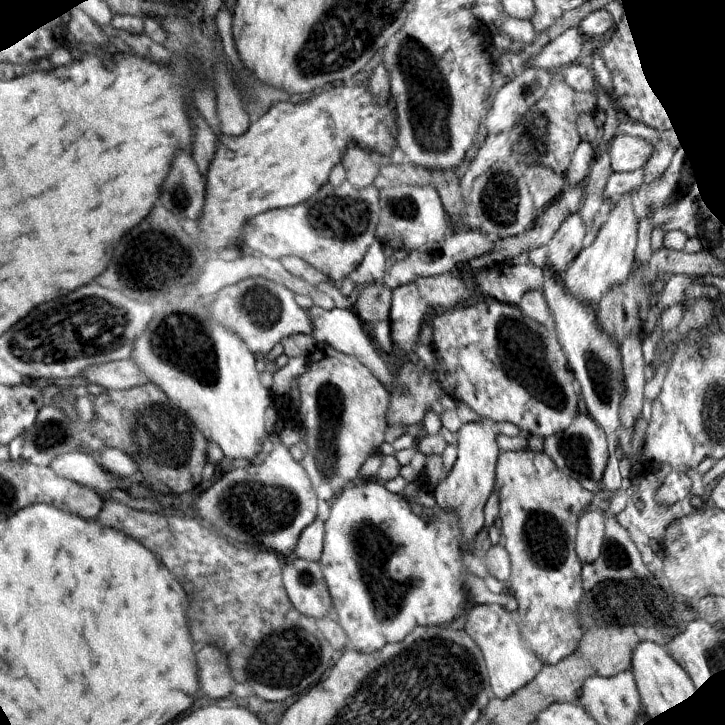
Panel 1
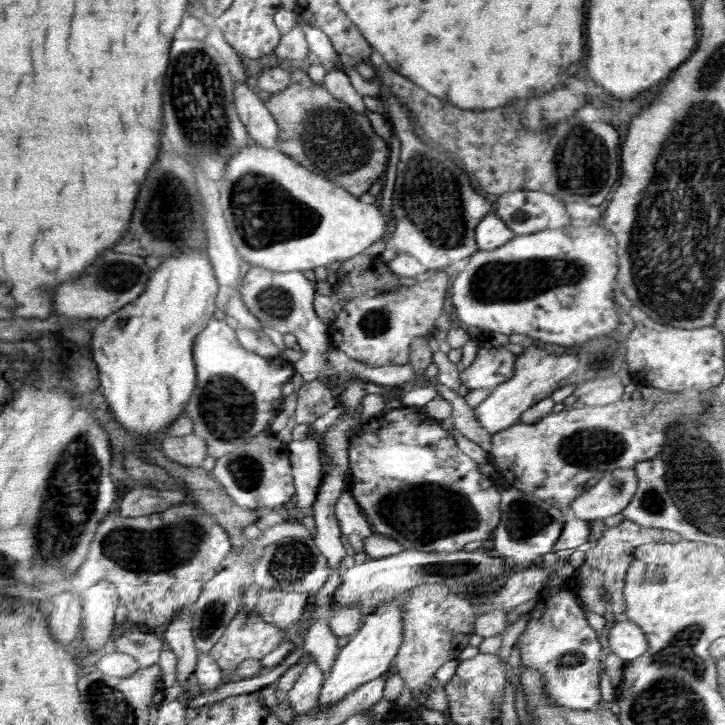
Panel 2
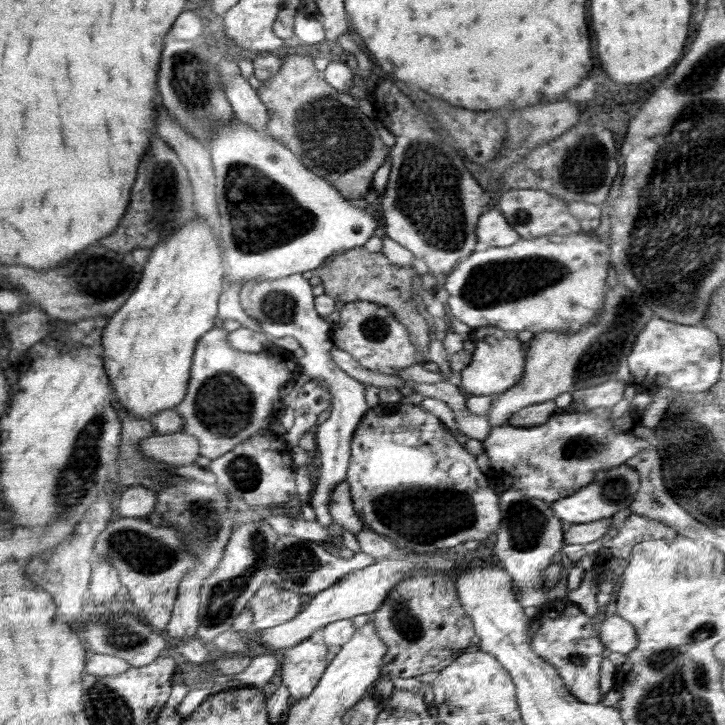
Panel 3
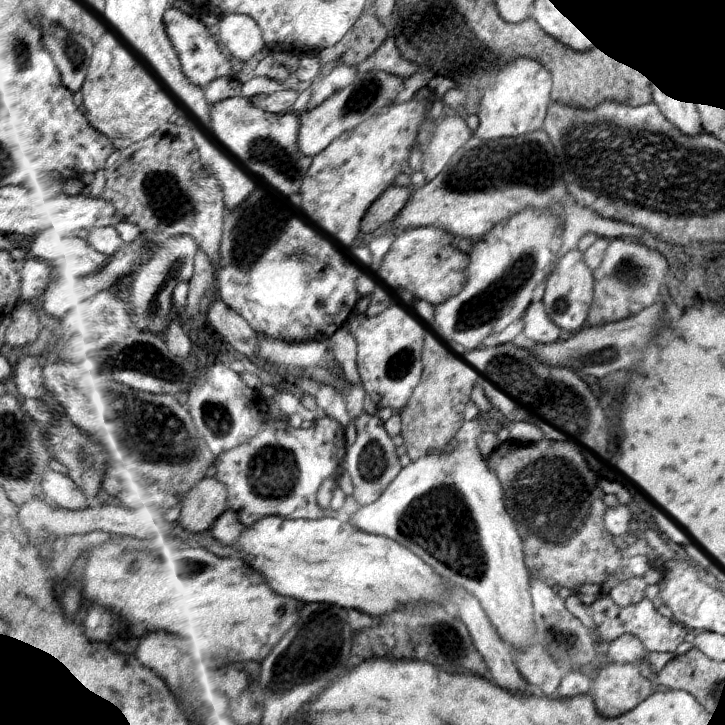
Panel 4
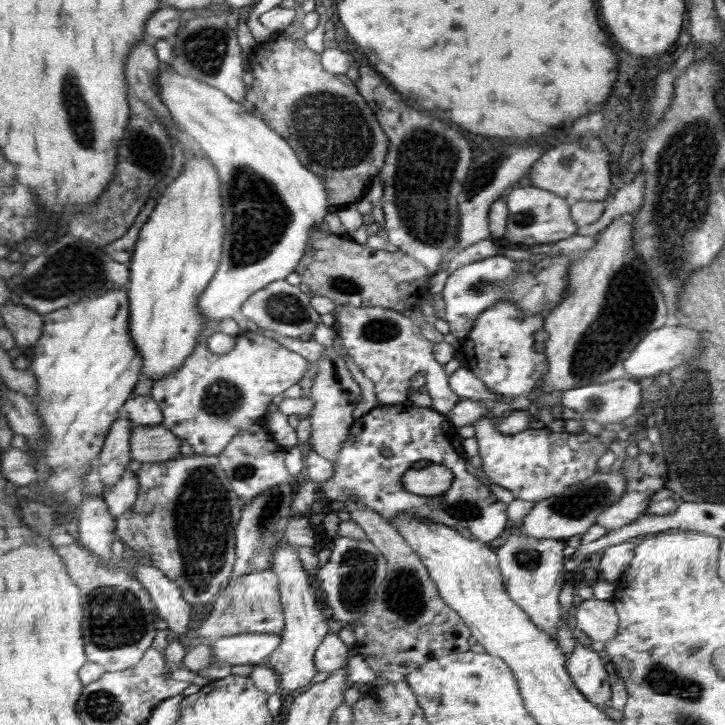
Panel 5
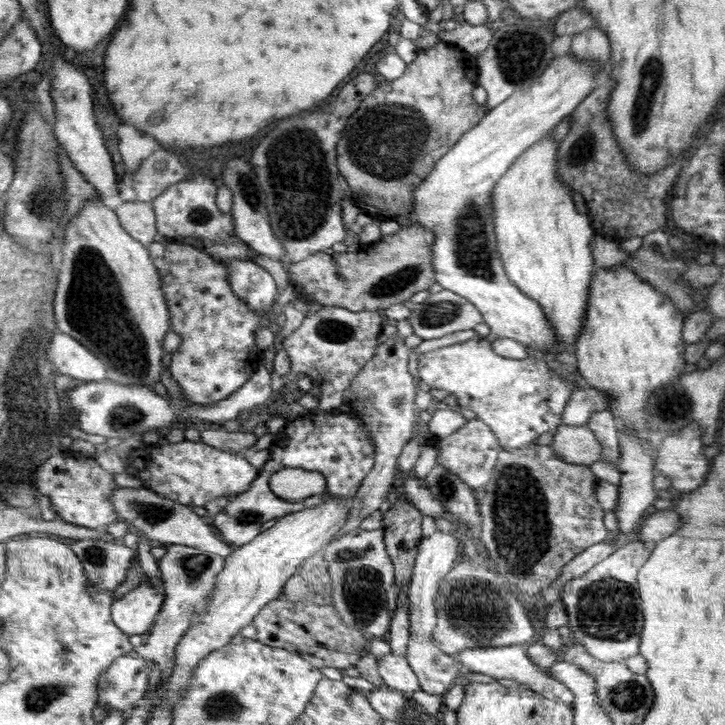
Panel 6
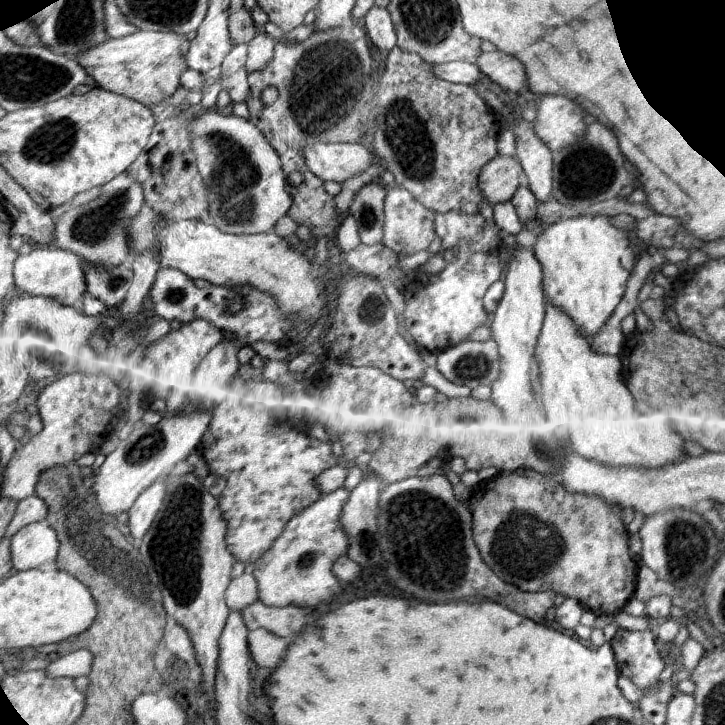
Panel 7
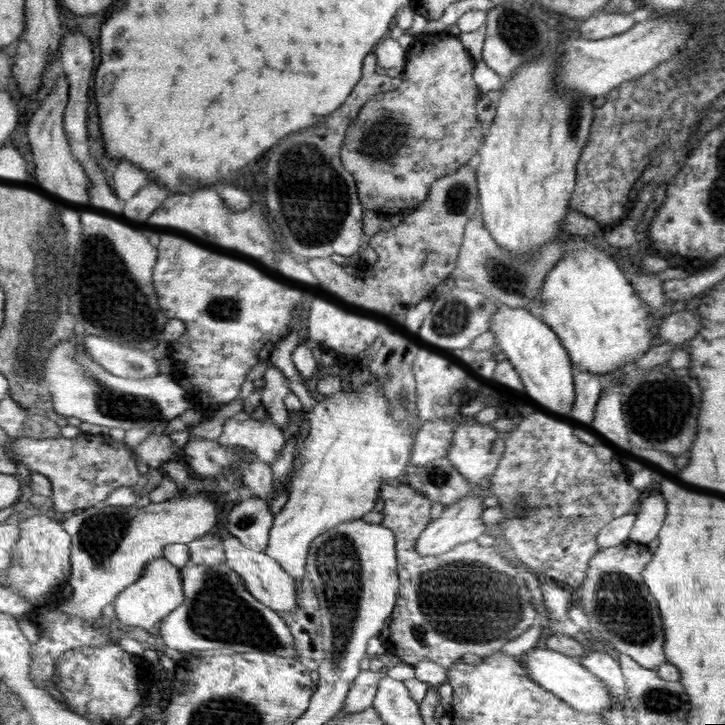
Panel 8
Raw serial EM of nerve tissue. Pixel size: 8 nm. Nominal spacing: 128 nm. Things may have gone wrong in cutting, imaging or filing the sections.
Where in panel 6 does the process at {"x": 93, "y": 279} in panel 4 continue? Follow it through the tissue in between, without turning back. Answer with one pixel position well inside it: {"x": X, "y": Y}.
{"x": 511, "y": 662}

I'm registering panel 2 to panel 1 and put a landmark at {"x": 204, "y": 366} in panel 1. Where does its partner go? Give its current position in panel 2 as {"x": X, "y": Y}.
{"x": 298, "y": 219}

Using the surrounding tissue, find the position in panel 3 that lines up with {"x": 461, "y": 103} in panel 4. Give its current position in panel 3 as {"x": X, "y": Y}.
{"x": 644, "y": 401}

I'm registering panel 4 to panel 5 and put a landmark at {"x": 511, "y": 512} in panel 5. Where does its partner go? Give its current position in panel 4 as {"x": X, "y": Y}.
{"x": 283, "y": 180}

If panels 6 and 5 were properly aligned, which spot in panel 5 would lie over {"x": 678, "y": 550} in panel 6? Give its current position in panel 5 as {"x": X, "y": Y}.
{"x": 45, "y": 551}

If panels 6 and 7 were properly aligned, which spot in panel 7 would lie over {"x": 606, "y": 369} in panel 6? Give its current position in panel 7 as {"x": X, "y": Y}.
{"x": 551, "y": 235}

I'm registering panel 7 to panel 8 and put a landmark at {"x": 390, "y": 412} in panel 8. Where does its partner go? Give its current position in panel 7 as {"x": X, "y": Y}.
{"x": 355, "y": 309}

